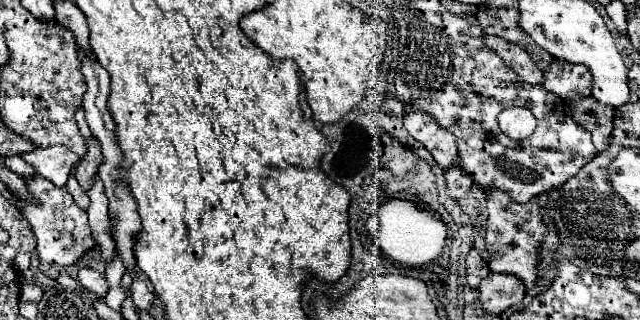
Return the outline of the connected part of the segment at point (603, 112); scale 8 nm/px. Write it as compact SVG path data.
M593 97L581 99L570 107L572 116L577 119L579 125L583 125L591 137L593 137L593 145L598 153L607 149L611 131L613 131L613 113L615 109L607 107L607 105L599 105L599 101L595 101Z

